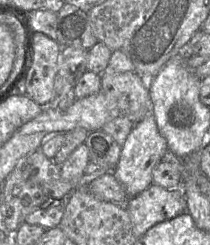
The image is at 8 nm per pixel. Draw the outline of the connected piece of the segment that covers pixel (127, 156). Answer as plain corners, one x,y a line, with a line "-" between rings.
149,114
141,121
135,123
132,131
126,138
120,158
113,170
113,175
123,186
129,198
136,196
152,183
152,171
157,164
169,154
166,139
159,132
156,119
153,114

